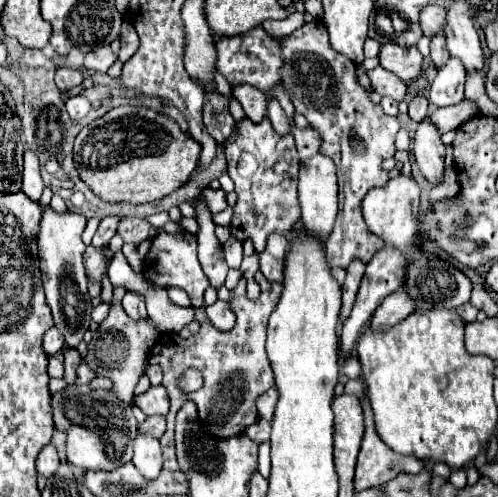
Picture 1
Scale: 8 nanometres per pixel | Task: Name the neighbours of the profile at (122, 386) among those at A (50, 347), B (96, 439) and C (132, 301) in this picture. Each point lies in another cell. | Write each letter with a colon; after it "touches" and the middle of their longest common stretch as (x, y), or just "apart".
A: apart
B: touches (118, 397)
C: touches (138, 319)

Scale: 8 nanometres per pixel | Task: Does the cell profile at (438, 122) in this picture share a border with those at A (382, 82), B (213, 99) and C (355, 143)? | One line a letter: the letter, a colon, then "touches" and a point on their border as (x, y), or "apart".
A: apart
B: apart
C: apart

